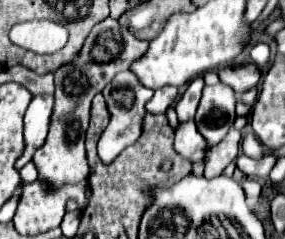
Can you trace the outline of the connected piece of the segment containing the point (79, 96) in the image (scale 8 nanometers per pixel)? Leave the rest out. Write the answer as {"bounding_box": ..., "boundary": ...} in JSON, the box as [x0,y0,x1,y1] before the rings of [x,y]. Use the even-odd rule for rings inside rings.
{"bounding_box":[33,18,149,188],"boundary":[[[105,18],[91,30],[75,62],[55,72],[55,116],[51,118],[47,142],[33,156],[33,164],[37,166],[39,180],[43,184],[57,188],[63,182],[87,180],[89,166],[85,158],[85,132],[89,128],[91,100],[97,92],[103,90],[105,84],[111,82],[115,74],[127,70],[129,64],[137,62],[147,52],[147,48],[149,48],[147,40],[137,40],[117,20]]]}

